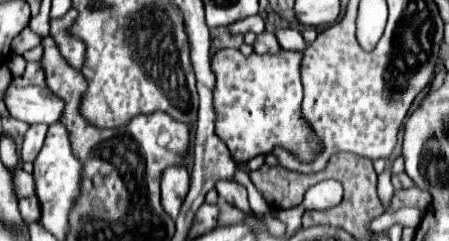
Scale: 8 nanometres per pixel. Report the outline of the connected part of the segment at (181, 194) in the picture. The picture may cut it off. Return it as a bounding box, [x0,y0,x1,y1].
[161,166,189,220]

